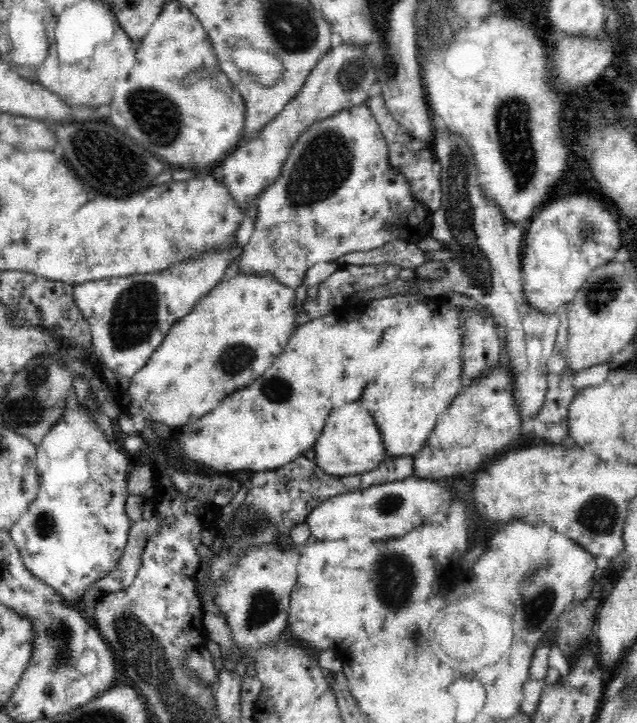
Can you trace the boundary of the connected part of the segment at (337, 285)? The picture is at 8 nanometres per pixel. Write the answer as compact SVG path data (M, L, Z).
M392 263L340 266L332 276L329 276L326 280L318 284L318 295L316 299L311 303L300 306L295 314L296 328L300 324L306 324L306 322L310 322L316 318L322 318L337 308L341 308L345 305L344 298L354 294L354 292L360 293L373 286L386 285L392 282L400 274L402 269L402 267L398 267Z

